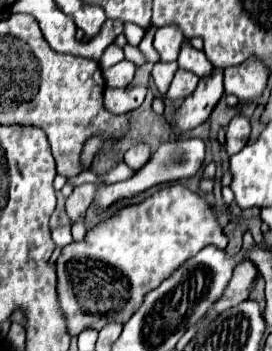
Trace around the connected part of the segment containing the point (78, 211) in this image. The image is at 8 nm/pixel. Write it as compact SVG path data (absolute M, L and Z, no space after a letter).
M84 183L84 185L76 187L72 191L72 195L66 199L66 211L68 211L68 217L70 217L72 225L86 217L86 209L90 207L94 193L96 193L96 185Z

